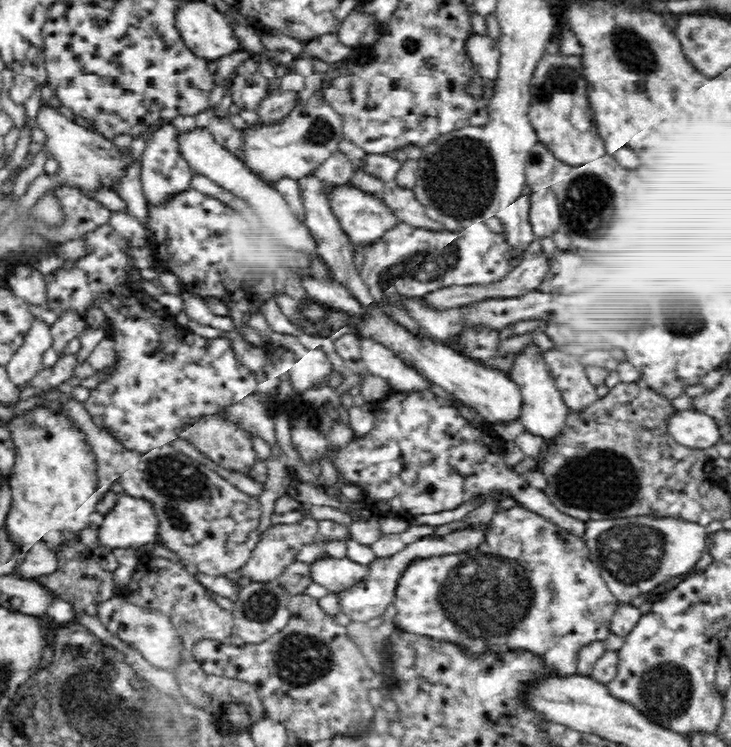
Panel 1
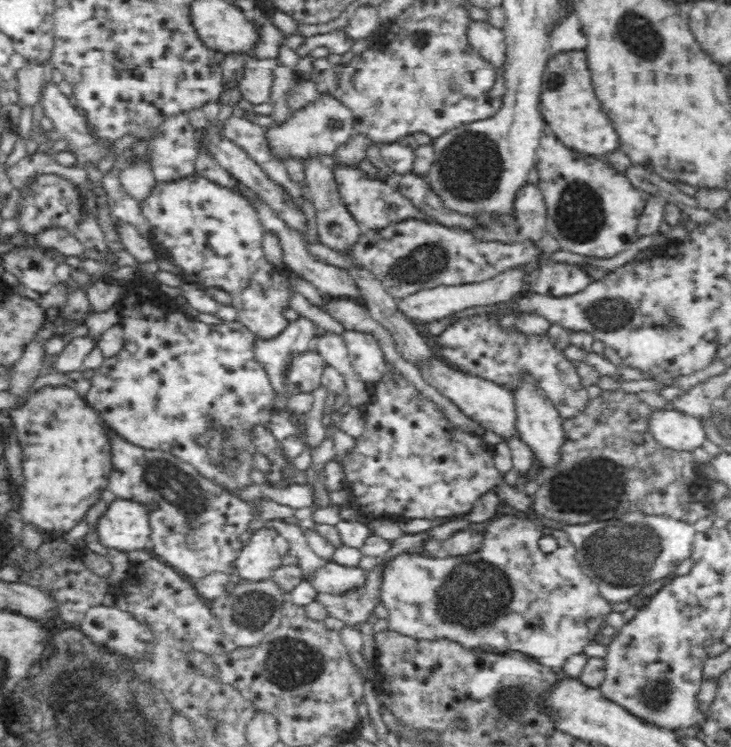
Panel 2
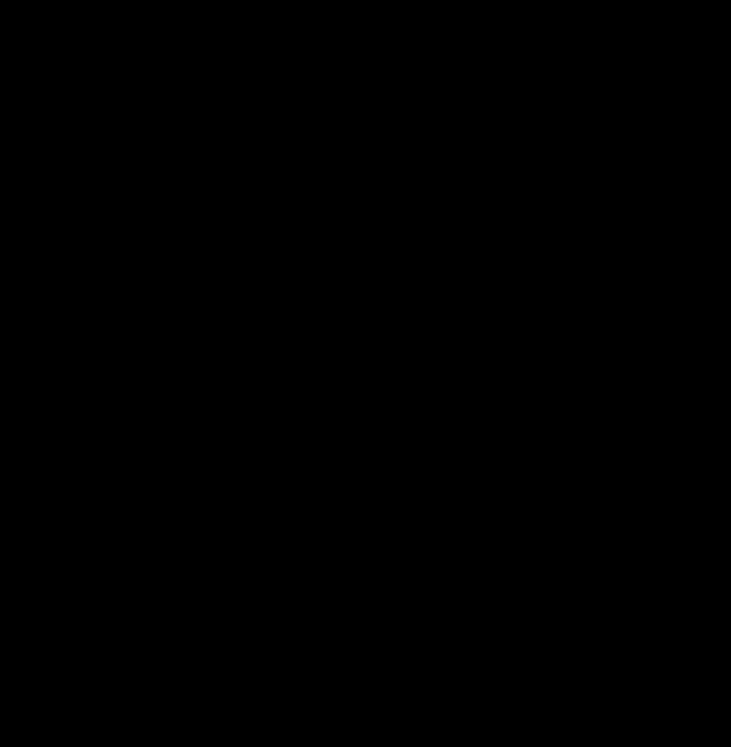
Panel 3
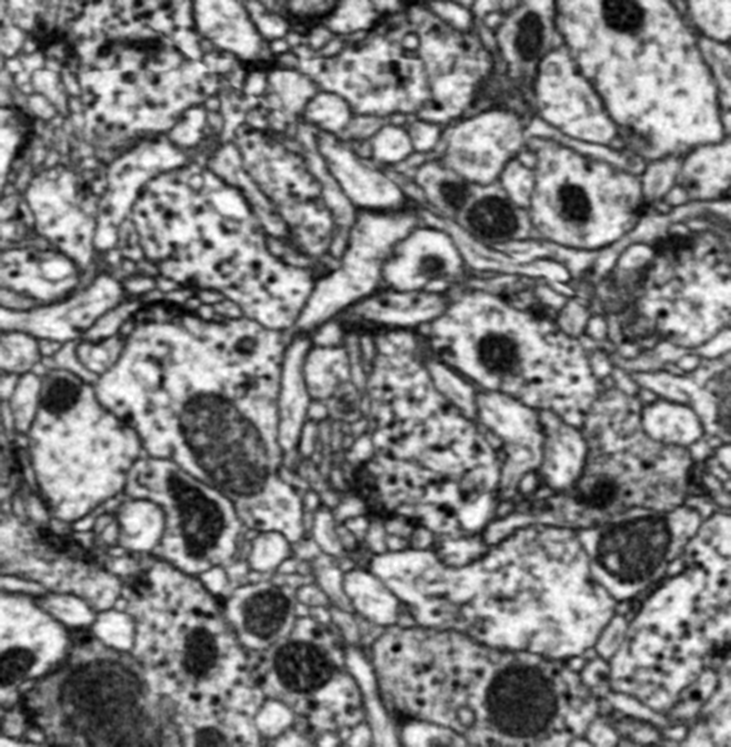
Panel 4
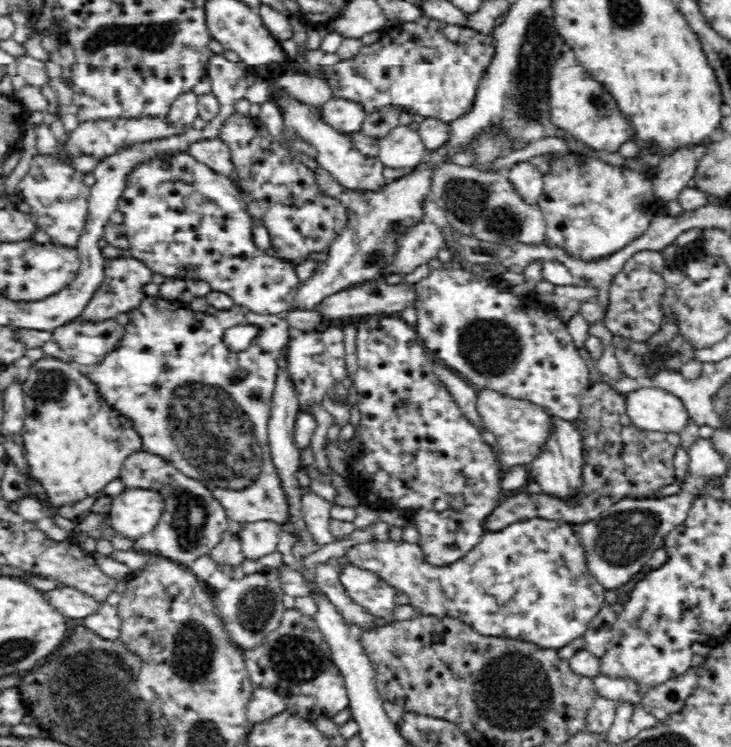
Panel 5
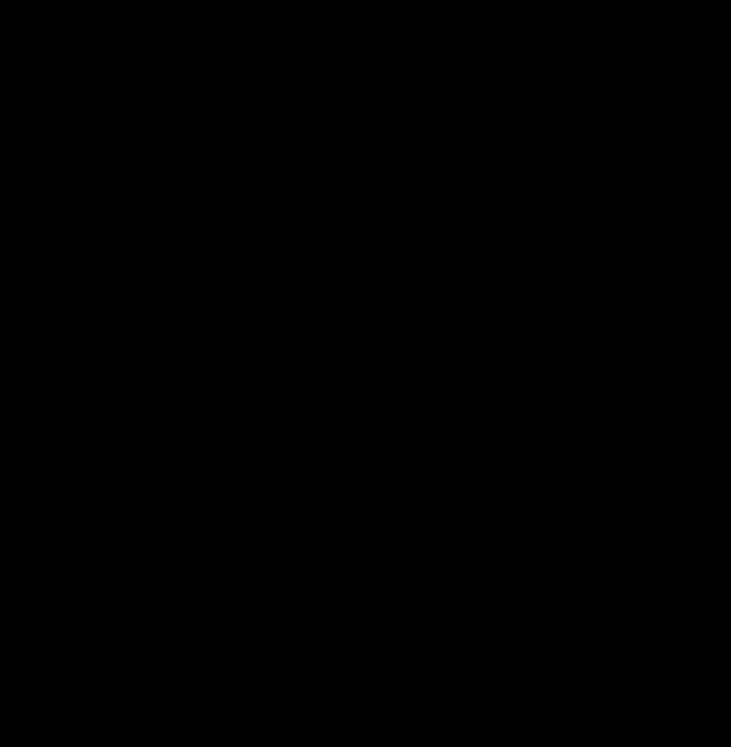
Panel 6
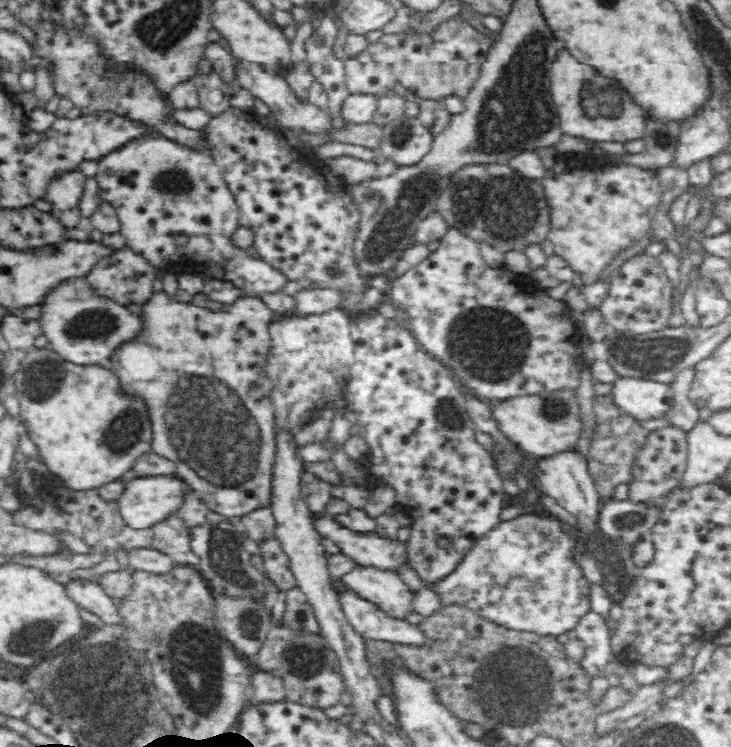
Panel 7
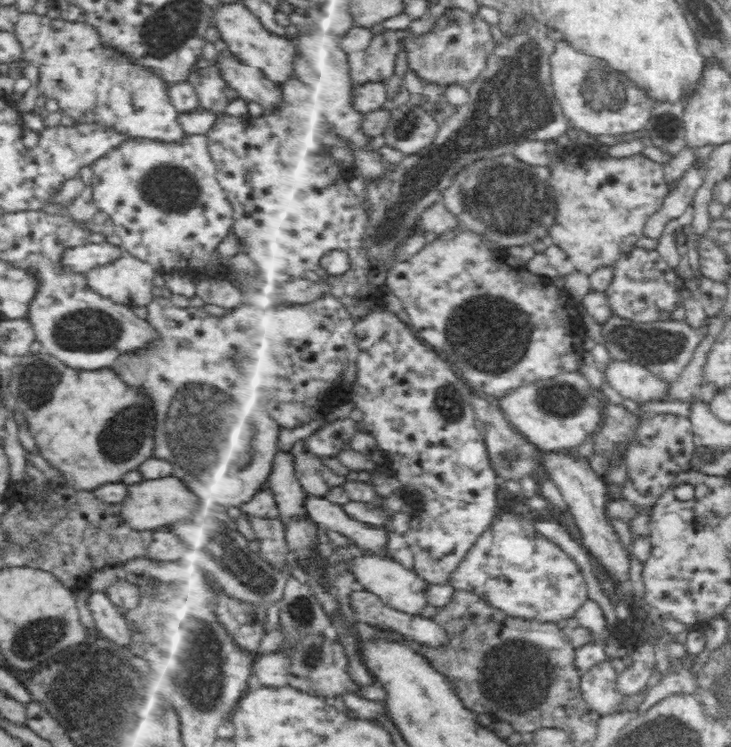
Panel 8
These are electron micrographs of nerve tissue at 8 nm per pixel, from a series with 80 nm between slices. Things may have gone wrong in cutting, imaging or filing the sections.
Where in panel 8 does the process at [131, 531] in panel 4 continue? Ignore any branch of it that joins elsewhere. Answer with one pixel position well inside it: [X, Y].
[152, 504]

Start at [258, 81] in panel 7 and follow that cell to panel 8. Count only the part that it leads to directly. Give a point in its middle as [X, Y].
[249, 82]

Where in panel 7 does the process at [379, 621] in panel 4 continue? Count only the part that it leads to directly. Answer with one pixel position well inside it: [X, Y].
[385, 587]

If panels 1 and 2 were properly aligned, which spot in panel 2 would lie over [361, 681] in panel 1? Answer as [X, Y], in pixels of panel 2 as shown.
[351, 688]

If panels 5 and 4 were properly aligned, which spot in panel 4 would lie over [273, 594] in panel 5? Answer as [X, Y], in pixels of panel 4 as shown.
[282, 600]

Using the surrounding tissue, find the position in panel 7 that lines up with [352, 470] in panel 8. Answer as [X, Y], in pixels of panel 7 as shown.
[350, 477]

